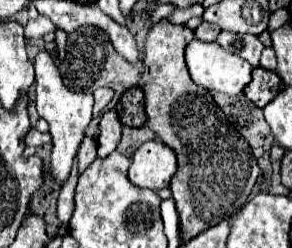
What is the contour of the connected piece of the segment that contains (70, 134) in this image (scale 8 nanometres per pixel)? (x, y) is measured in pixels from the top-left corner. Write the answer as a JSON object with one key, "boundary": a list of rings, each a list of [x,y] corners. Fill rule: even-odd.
{"boundary":[[[39,51],[35,55],[35,93],[37,93],[37,113],[41,119],[49,123],[49,133],[53,137],[53,153],[49,171],[57,185],[65,185],[73,167],[73,159],[77,155],[79,143],[85,137],[85,129],[91,121],[91,109],[93,109],[93,97],[87,93],[73,93],[63,85],[63,79],[59,75],[57,65],[51,59],[49,51]]]}

